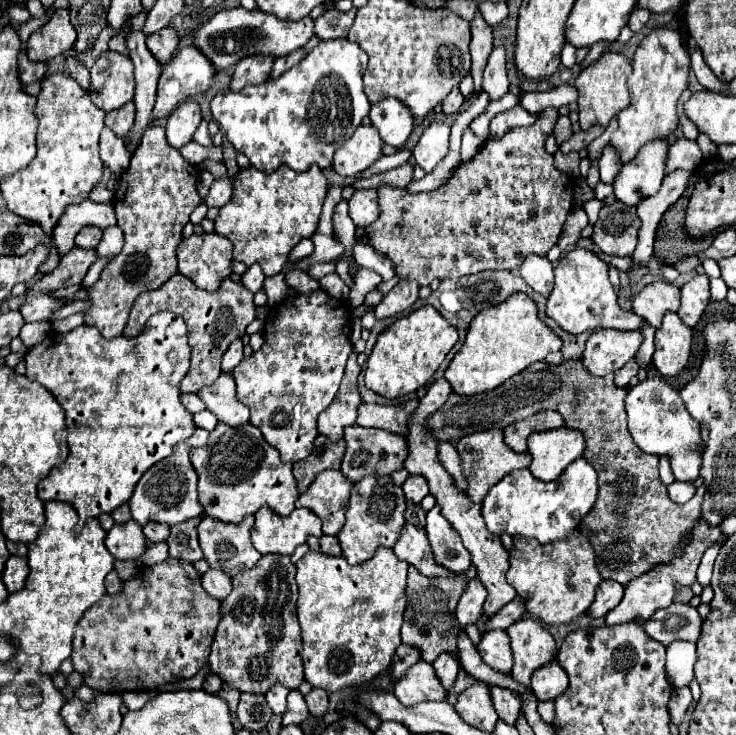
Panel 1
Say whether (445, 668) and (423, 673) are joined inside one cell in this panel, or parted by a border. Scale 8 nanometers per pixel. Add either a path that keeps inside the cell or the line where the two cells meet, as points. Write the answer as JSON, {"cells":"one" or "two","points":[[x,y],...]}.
{"cells":"two","points":[[431,663],[434,668],[434,671],[436,672],[436,676],[439,679],[439,682],[441,682],[442,687],[445,689],[445,692],[448,693]]}

